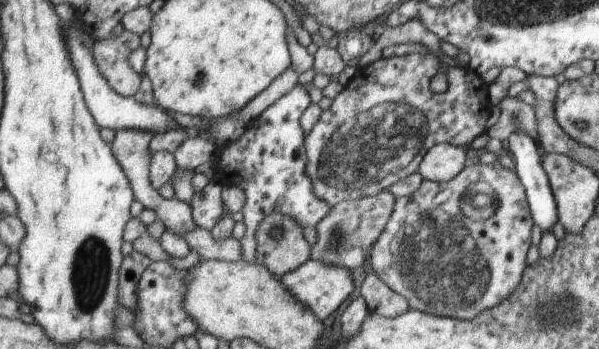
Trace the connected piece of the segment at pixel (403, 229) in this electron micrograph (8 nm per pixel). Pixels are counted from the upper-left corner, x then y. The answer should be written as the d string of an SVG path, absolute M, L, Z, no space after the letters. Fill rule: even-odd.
M497 161L488 165L469 164L446 183L434 183L422 179L417 191L397 200L396 207L393 207L391 222L385 225L385 230L381 232L381 236L376 238L373 250L369 253L369 270L372 270L392 291L401 295L408 302L411 310L437 314L442 317L473 320L474 316L499 305L501 300L505 299L520 282L520 276L525 268L525 254L528 254L528 248L533 246L533 224L528 195L524 192L523 183L515 172L502 168Z

